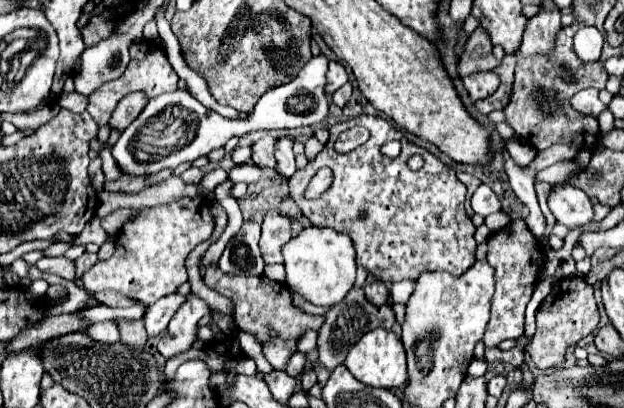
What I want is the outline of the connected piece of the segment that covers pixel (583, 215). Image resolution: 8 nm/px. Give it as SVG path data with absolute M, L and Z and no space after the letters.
M571 184L553 186L547 198L547 204L555 216L555 220L563 226L579 226L587 224L593 218L593 206L587 194L581 188Z

